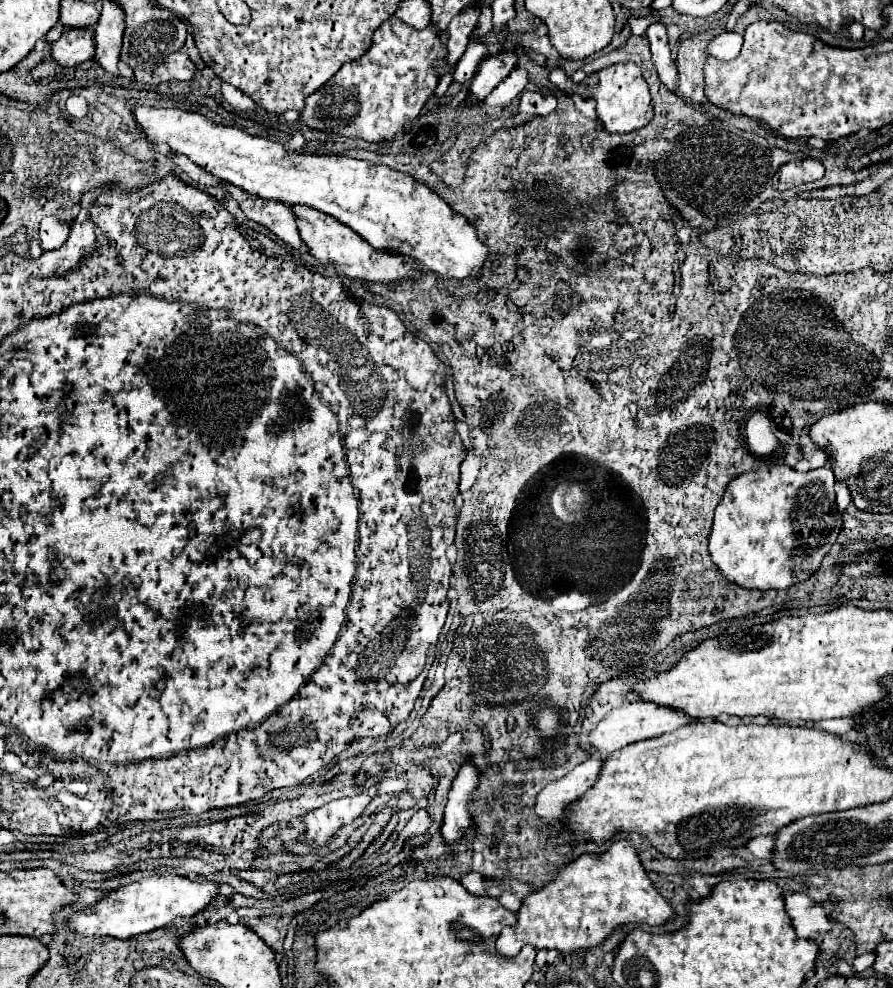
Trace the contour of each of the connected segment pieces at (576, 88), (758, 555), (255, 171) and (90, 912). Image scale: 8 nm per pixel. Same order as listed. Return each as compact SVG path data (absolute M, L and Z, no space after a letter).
M623 62L623 64L613 64L607 66L599 72L595 72L597 76L589 76L583 82L573 82L563 68L555 68L549 78L553 84L559 86L559 90L567 92L567 94L579 94L583 98L593 98L597 102L597 116L603 122L603 128L611 134L619 134L619 132L633 132L637 128L643 128L651 122L653 118L653 106L651 106L651 96L649 96L649 86L641 74L641 70L631 64L631 62Z
M759 466L757 470L751 470L743 476L737 476L735 480L729 482L727 486L727 492L721 500L721 504L715 508L715 518L713 518L713 530L709 534L709 556L713 560L713 564L721 570L721 574L741 586L741 588L747 588L747 590L787 590L791 588L793 584L797 582L805 582L815 570L819 570L821 566L821 560L825 558L825 554L831 550L831 546L835 544L837 536L839 536L839 530L841 530L841 516L837 512L837 504L835 504L835 478L833 478L833 472L829 468L817 468L817 470L809 470L809 472L797 472L789 466Z
M137 106L131 110L139 130L153 144L167 144L173 154L187 156L193 164L205 168L213 176L243 188L247 194L261 196L265 200L279 200L291 206L307 204L315 210L321 210L341 224L349 226L363 240L367 240L373 248L381 248L387 252L395 252L401 256L409 256L423 264L425 270L433 270L443 278L477 278L479 270L487 256L487 246L479 242L477 230L457 212L453 212L441 196L431 192L425 184L417 182L409 174L397 172L385 164L371 164L363 160L355 160L349 156L315 156L315 154L293 154L287 152L279 142L251 136L245 130L237 130L235 126L215 124L211 118L187 112L179 108L147 108Z
M155 874L141 882L133 882L119 890L109 892L105 900L73 916L69 920L69 926L75 934L81 934L81 936L111 936L111 938L125 940L125 938L153 932L157 928L171 928L175 918L189 920L195 914L213 906L217 896L219 896L219 886L215 882L189 880L173 874L167 874L167 876Z

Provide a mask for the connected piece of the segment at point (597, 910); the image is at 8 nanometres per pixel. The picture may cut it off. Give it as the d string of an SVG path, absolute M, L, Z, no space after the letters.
M619 840L605 854L583 854L551 884L527 896L517 914L517 926L503 928L497 938L497 952L511 958L517 956L525 944L531 944L535 950L577 952L603 944L603 940L623 924L661 926L671 918L675 918L675 910L669 900L655 890L635 846Z

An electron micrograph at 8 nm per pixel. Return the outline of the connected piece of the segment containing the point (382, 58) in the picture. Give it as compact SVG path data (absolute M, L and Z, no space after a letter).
M393 16L375 30L373 44L361 58L343 64L323 88L307 96L301 120L311 128L349 138L363 138L367 142L389 140L407 122L415 120L433 96L439 84L435 64L445 60L445 56L447 46L441 44L439 32L431 24L425 30L415 30Z

